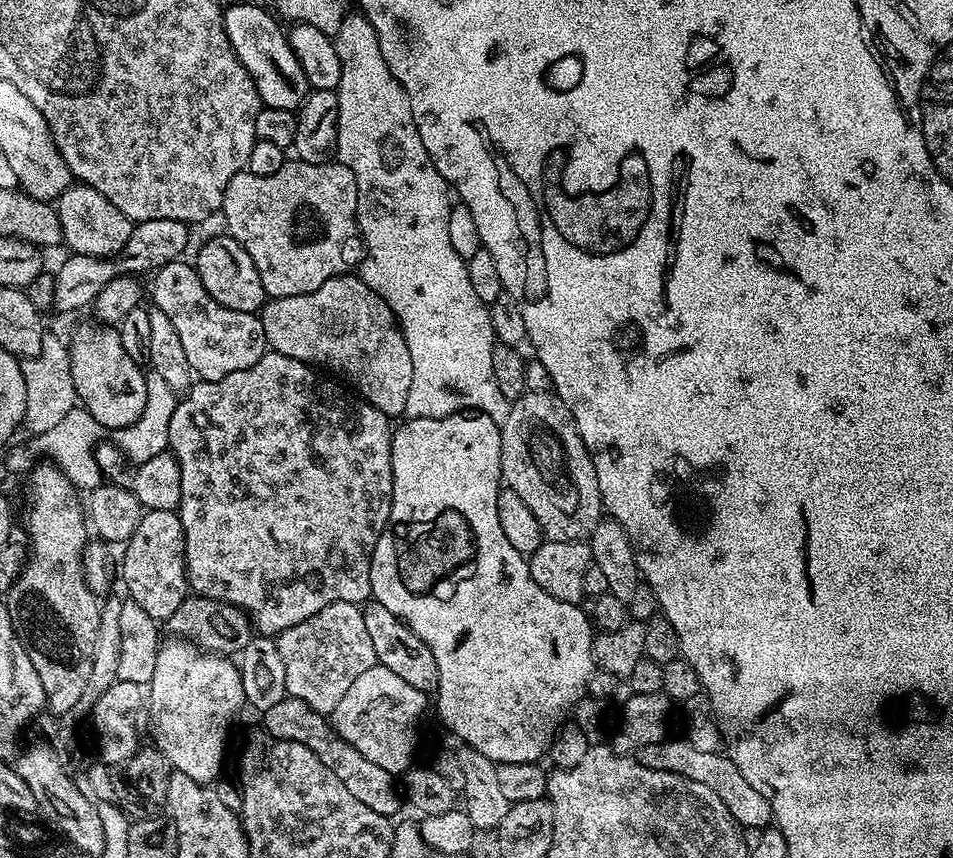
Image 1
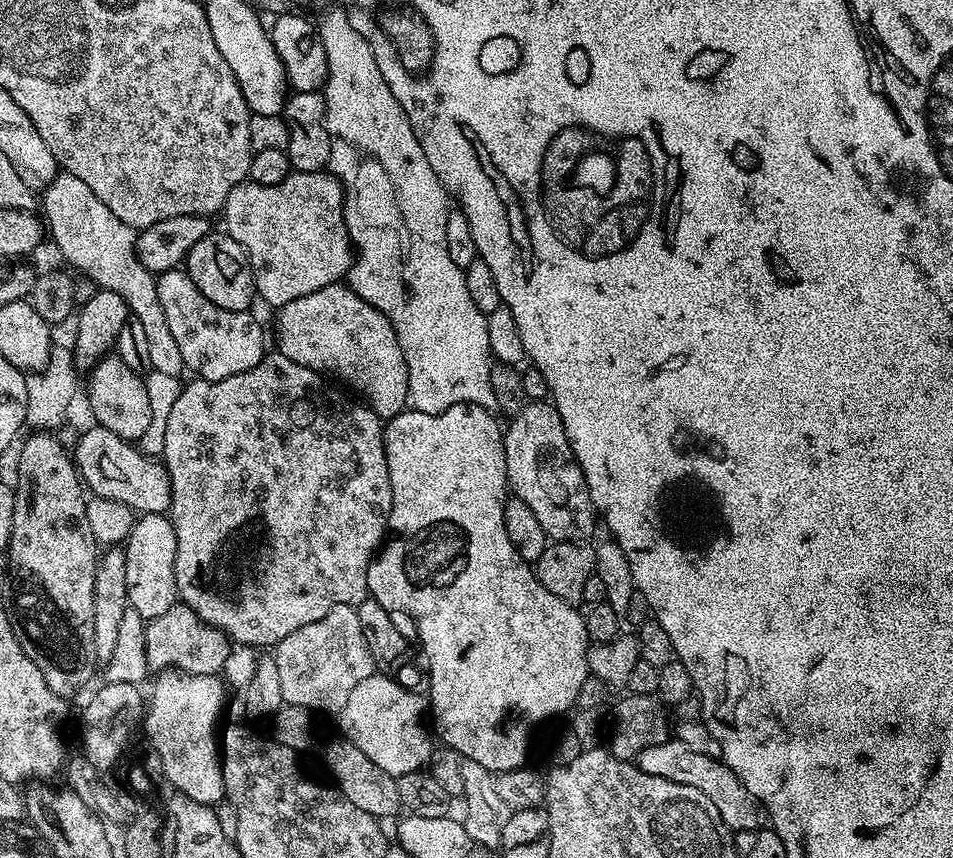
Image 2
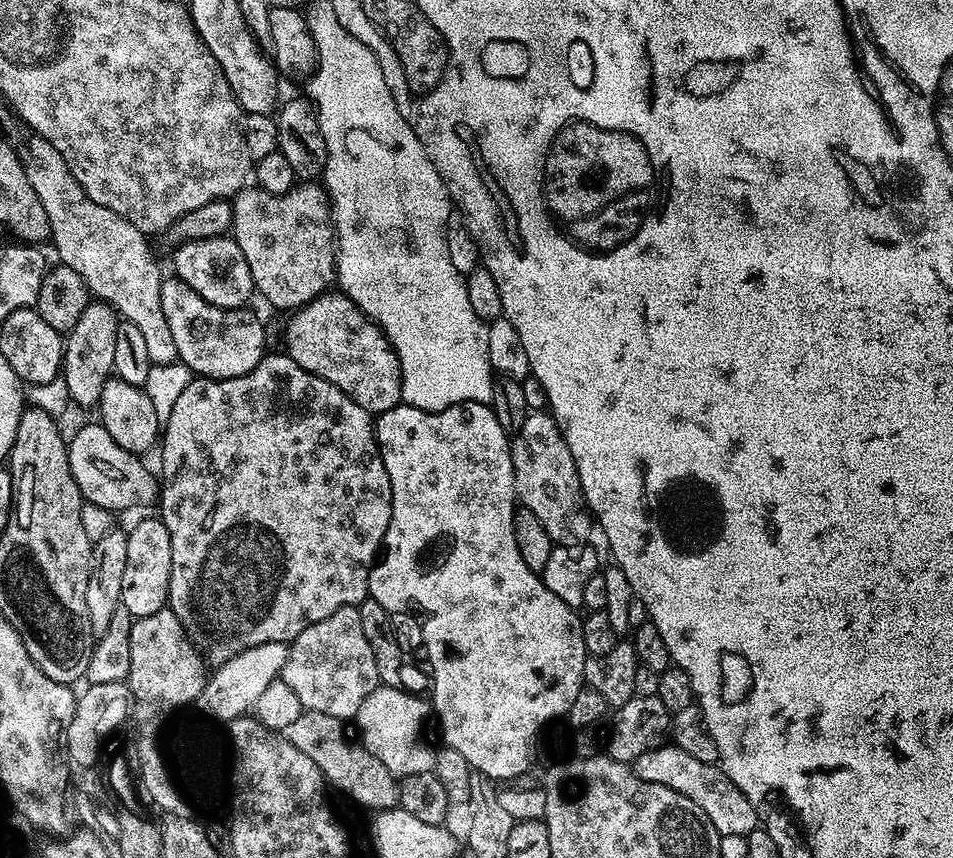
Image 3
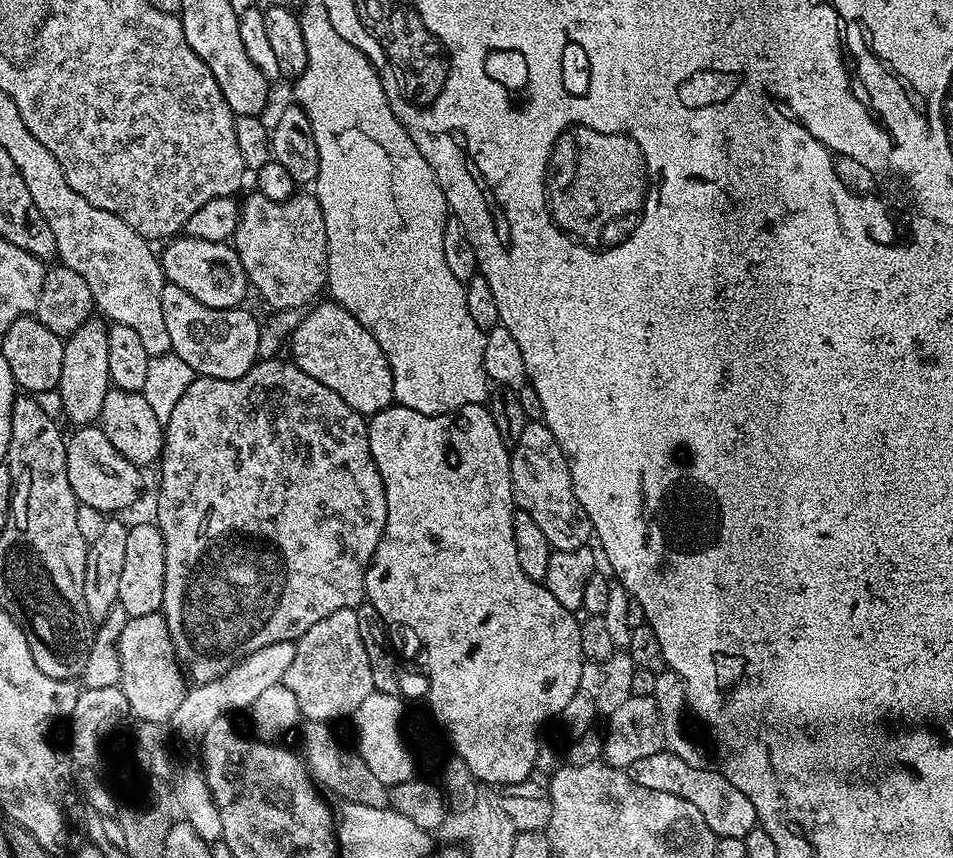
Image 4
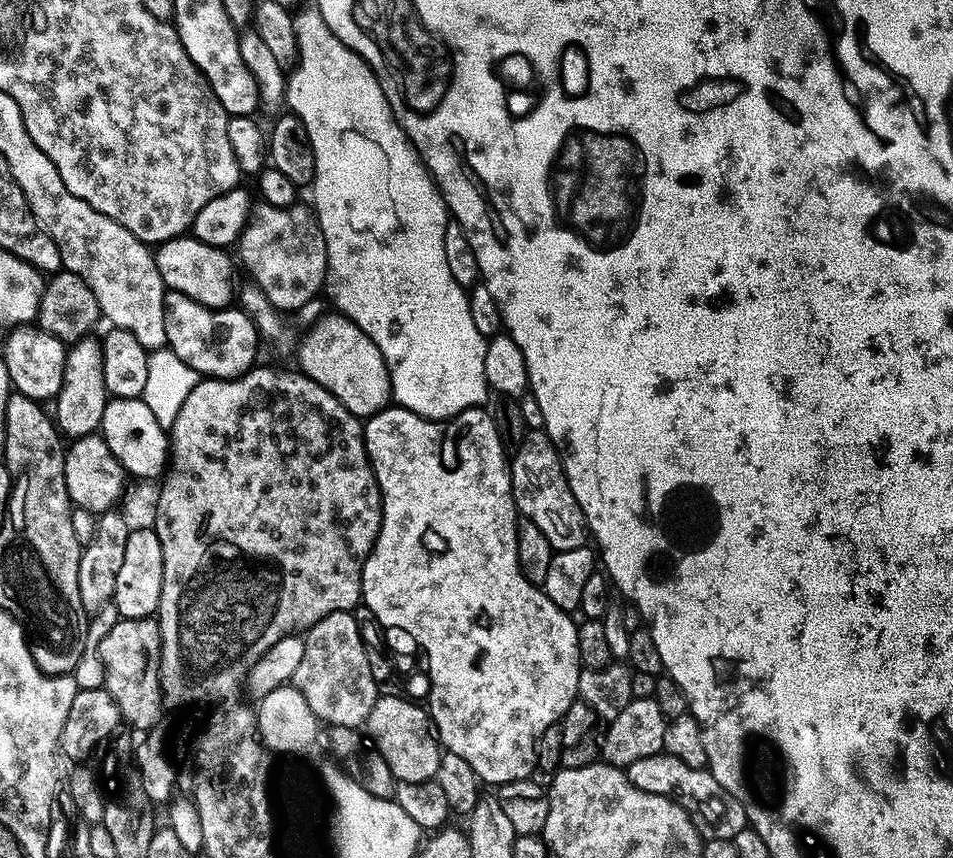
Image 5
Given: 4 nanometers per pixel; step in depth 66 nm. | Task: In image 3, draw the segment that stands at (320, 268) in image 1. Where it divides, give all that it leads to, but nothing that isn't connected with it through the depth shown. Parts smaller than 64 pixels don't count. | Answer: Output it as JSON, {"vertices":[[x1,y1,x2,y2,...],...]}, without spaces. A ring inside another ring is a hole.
{"vertices":[[300,182,295,188,292,188,286,194,279,196,278,194,270,194,266,190,255,186,245,186,231,197,232,205,232,227,230,235,233,240,238,242,238,246,242,250,242,254,246,254,246,266,250,266,250,274,252,282,257,293,260,292,273,304,276,308,288,308,287,310,295,310,304,304,309,304,316,296,321,296,323,292,329,291,333,287,336,278,336,237,332,226,332,205,328,198,328,193,319,183,316,182]]}

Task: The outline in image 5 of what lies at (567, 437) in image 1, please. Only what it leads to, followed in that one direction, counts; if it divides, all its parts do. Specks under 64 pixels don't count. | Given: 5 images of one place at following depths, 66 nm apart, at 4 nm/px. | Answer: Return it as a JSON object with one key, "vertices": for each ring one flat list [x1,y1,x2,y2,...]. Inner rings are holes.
{"vertices":[[532,430,527,433,519,448,511,453,510,471,512,474,512,497,516,503,517,513,523,519,534,522,534,526,538,526,538,530,542,530,542,534,546,534,552,549,556,552,565,552,566,550,585,547,586,525,584,515,580,509,580,503,574,498,574,494,570,490,568,476,564,473,562,453,553,444,547,432]]}

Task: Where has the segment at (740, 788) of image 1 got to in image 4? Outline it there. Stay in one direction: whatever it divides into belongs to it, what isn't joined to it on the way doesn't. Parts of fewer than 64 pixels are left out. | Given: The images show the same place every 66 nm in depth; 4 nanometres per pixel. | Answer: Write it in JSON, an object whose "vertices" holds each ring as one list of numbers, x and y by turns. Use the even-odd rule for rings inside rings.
{"vertices":[[665,750,634,762,630,775,634,782,638,782,638,786,646,786,646,790,662,790,666,794,674,794,678,798,698,806,698,810,716,837,725,836,743,840,744,835,758,824,754,806,750,802,750,798,746,798,746,794,742,794,742,790,738,790,725,778,723,771,711,772,710,769,711,767,708,766,703,768,690,766,682,758]]}

